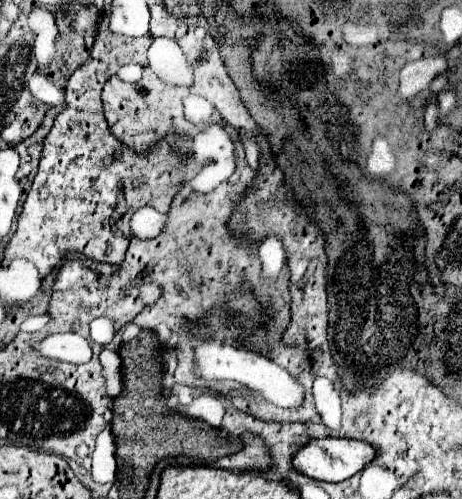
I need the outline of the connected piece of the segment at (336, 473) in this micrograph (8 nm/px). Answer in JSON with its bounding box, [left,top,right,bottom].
[293,437,377,483]

